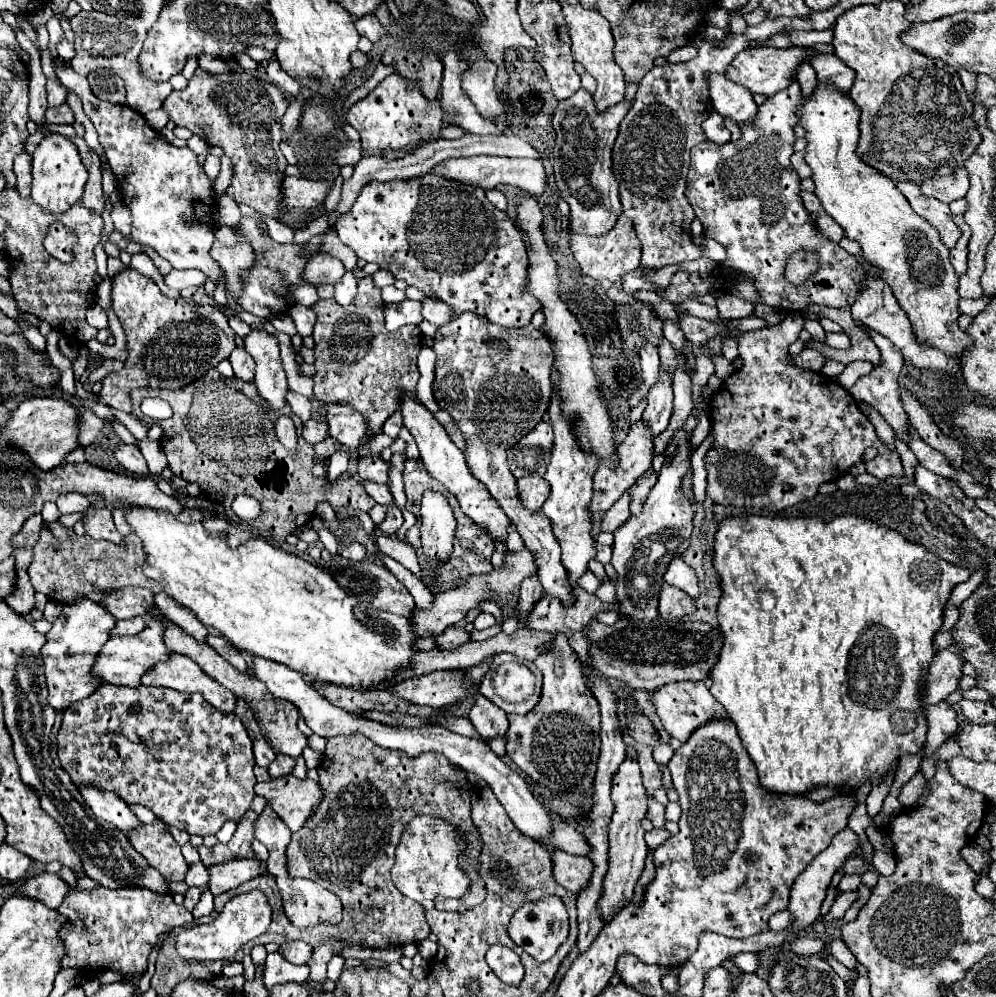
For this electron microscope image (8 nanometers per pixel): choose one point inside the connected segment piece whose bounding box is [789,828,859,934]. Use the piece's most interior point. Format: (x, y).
(808, 892)

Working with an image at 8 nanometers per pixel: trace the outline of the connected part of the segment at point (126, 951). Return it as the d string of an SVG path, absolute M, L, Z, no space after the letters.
M73 888L67 892L63 904L59 906L59 912L67 916L67 924L61 926L59 938L67 950L67 954L61 958L61 968L73 968L77 972L103 972L113 970L123 976L141 976L147 968L147 956L155 948L161 934L173 930L175 926L191 924L193 916L185 906L179 906L173 902L173 896L159 896L155 892L147 892L145 888L119 888L119 890L79 890Z

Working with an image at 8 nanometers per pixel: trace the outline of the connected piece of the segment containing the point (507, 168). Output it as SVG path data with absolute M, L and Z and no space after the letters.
M503 156L449 158L449 160L441 162L441 164L437 164L431 172L441 176L441 178L447 178L447 180L479 186L483 190L495 188L499 184L511 184L511 186L519 186L521 190L541 194L547 188L547 176L545 176L545 170L541 168L541 160L529 160L529 158L503 158Z

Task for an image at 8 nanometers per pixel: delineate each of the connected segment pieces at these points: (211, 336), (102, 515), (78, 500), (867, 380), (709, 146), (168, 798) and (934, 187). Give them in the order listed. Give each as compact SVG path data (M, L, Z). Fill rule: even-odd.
M125 270L113 278L111 300L129 340L129 360L119 372L101 378L103 390L99 396L103 400L113 398L113 394L127 394L139 388L135 382L149 382L149 378L163 382L163 390L181 390L235 350L235 332L229 328L223 312L213 306L195 306L185 298L167 298L151 278L135 270Z
M89 506L87 514L83 518L83 526L85 526L85 532L95 540L111 540L111 542L119 542L119 544L123 540L119 536L119 532L115 532L111 510L107 510L107 508L95 510L93 506Z
M63 494L57 498L57 508L61 514L73 514L73 512L83 512L89 506L89 500L83 494Z
M854 320L857 327L862 328L866 334L873 340L876 346L879 348L881 354L881 366L879 368L873 368L869 374L861 376L853 390L857 394L857 400L865 400L867 404L871 404L875 410L881 412L881 416L891 424L891 428L895 430L895 434L903 440L903 442L909 442L909 436L907 436L907 424L909 424L909 418L903 410L903 404L899 400L899 384L897 384L897 376L899 376L899 370L903 366L903 354L899 352L899 348L893 344L890 340L887 340L885 336L881 336L878 332L870 329L860 321Z
M793 80L791 86L767 98L767 102L757 108L757 116L753 122L741 124L741 138L737 142L727 142L725 146L719 146L715 142L701 142L699 146L695 146L689 176L687 176L687 198L695 210L697 220L701 220L703 224L705 238L717 240L727 250L727 258L723 266L743 272L747 278L753 280L751 284L759 294L759 304L781 308L793 314L803 312L809 304L829 306L829 308L853 306L859 292L863 290L861 282L865 278L865 270L855 260L855 256L847 254L839 244L833 244L817 234L817 228L811 222L809 212L801 202L801 196L799 196L801 180L791 166L791 154L795 144L793 126L797 126L799 122L797 110L801 102L803 102L801 88L797 80ZM799 250L817 254L819 268L815 274L809 276L809 280L795 286L785 280L785 266L791 254Z
M103 684L103 688L97 688L91 696L71 704L63 712L63 724L57 734L57 756L61 760L63 770L71 776L71 780L77 786L79 784L97 784L103 790L111 790L111 792L119 794L119 798L123 798L129 804L141 804L141 806L149 808L151 812L161 816L169 826L175 826L179 830L185 830L185 832L197 834L197 836L217 834L227 820L235 820L235 822L241 820L243 812L249 810L249 804L255 796L255 792L253 792L253 786L255 786L253 746L251 746L251 740L247 736L247 730L245 730L241 718L235 714L221 714L217 708L207 704L199 692L187 694L187 692L177 692L177 690L169 690L169 688L153 688L153 686L129 688L129 686Z
M965 166L953 170L953 174L939 176L937 180L929 180L929 184L923 184L921 188L927 196L933 196L945 204L951 204L953 200L959 200L967 194L969 190L969 176Z

